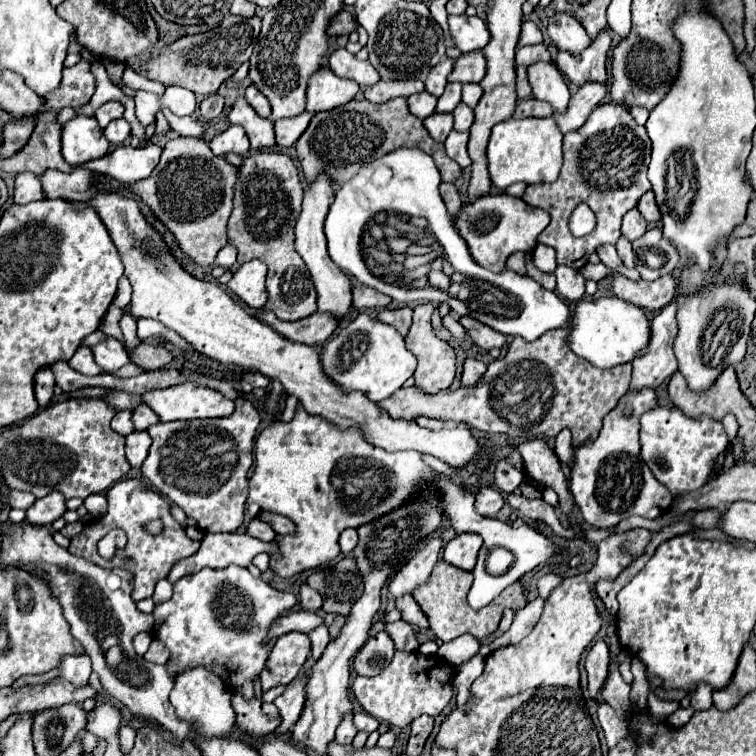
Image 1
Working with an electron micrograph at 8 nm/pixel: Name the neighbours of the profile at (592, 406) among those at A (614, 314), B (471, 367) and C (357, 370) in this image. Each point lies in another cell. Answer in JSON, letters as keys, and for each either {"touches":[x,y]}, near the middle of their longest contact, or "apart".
{"A":{"touches":[587,359]},"B":{"touches":[478,380]},"C":{"touches":[390,394]}}

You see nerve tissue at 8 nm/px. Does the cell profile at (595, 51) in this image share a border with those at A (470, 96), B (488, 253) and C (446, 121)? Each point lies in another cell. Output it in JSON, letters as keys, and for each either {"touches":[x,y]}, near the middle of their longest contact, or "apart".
{"A":"apart","B":"apart","C":"apart"}

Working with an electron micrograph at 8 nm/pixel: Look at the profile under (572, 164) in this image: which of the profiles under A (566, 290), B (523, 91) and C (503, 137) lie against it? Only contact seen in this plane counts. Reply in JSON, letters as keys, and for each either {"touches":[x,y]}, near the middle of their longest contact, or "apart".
{"A":{"touches":[569,266]},"B":"apart","C":{"touches":[560,167]}}

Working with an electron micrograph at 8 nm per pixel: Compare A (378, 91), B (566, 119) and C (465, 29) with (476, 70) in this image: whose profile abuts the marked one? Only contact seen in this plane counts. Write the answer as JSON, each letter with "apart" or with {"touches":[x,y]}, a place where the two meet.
{"A":"apart","B":"apart","C":{"touches":[471,51]}}

